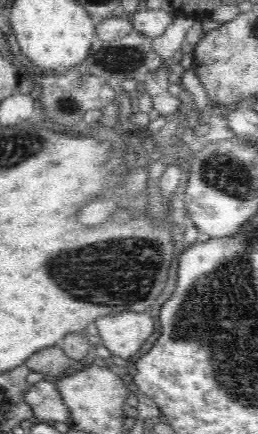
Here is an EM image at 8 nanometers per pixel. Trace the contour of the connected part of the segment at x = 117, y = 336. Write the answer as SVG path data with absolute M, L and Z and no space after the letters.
M122 312L99 317L94 322L98 328L99 336L102 338L101 344L108 348L114 358L117 356L123 356L123 358L133 356L145 340L153 334L153 318L149 314L143 314L143 312Z

